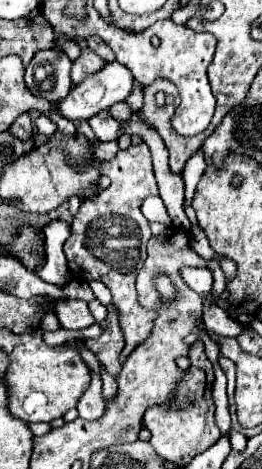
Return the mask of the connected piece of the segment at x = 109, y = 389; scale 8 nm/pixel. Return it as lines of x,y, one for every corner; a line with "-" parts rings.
100,366
100,378
102,378
102,384
104,384
104,398
112,398
116,394
116,380

